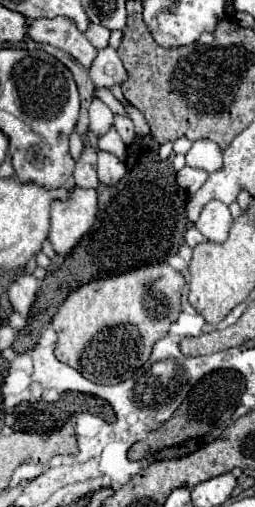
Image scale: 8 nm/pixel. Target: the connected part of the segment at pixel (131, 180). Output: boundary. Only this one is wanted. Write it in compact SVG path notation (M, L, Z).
M135 137L135 143L127 147L127 175L113 187L97 187L99 211L93 229L65 257L63 265L45 277L33 307L45 307L47 313L57 313L65 297L83 283L167 261L185 243L183 235L193 225L185 213L187 191L177 185L171 159L161 161L159 145L155 149L151 141L153 137Z

